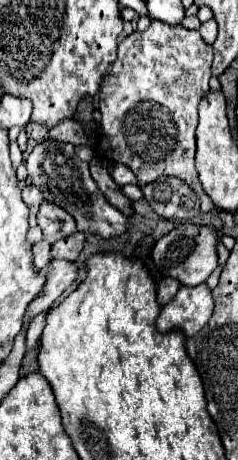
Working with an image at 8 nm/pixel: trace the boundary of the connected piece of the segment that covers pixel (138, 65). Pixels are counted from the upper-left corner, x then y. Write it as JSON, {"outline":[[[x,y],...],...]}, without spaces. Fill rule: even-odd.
{"outline":[[[152,21],[150,27],[140,33],[140,31],[134,31],[130,33],[128,37],[122,39],[122,43],[118,45],[118,59],[112,63],[112,69],[110,73],[106,75],[106,79],[102,81],[102,87],[100,87],[100,113],[102,113],[102,137],[96,145],[96,153],[100,157],[106,157],[110,161],[116,161],[116,163],[124,163],[128,165],[134,175],[138,177],[138,183],[144,185],[144,183],[152,183],[156,181],[160,175],[172,175],[172,177],[180,177],[184,179],[192,189],[194,193],[198,195],[200,203],[202,203],[202,211],[210,211],[214,207],[214,203],[210,201],[210,197],[206,195],[206,191],[202,191],[202,185],[198,183],[198,173],[196,173],[196,167],[194,167],[194,131],[196,131],[196,125],[198,125],[198,103],[202,101],[202,97],[206,97],[206,93],[210,91],[208,87],[208,81],[210,81],[210,67],[212,67],[212,57],[214,57],[214,49],[212,45],[208,45],[200,35],[198,31],[194,29],[186,29],[184,25],[168,25],[168,23],[158,23],[158,21]]]}

